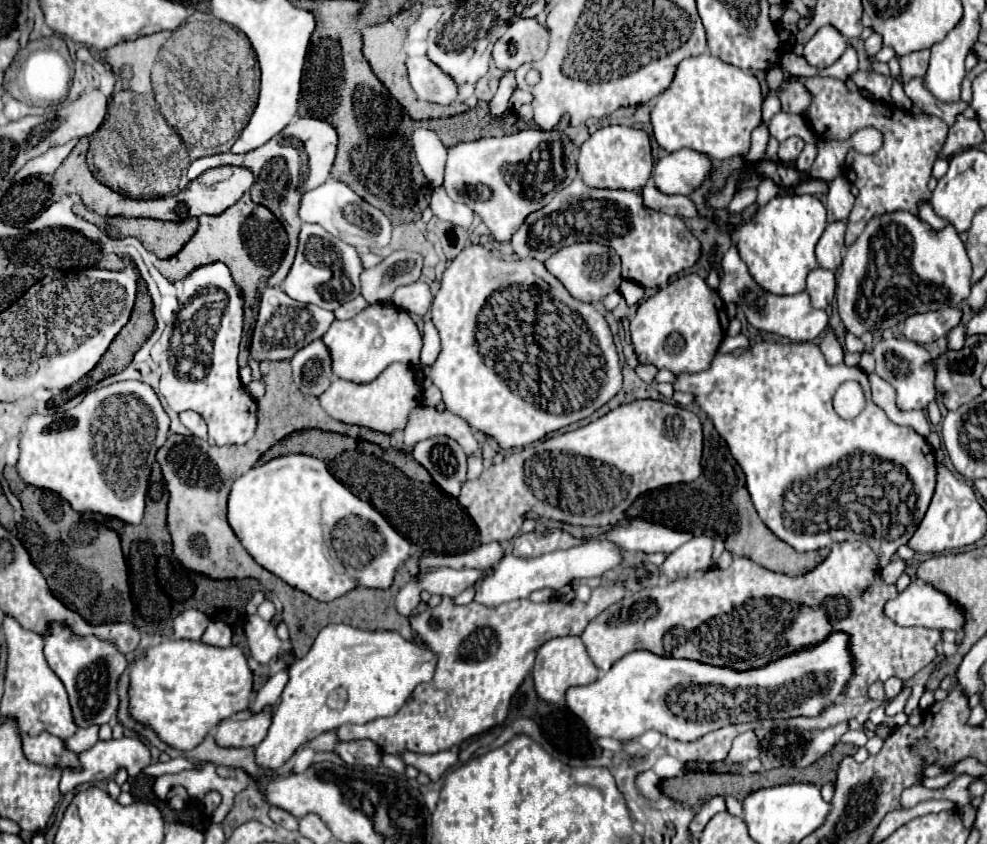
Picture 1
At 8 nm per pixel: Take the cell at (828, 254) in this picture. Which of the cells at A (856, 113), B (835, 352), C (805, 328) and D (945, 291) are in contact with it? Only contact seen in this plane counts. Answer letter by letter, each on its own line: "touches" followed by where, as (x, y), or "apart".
A: touches (844, 235)
B: apart
C: apart
D: touches (842, 259)

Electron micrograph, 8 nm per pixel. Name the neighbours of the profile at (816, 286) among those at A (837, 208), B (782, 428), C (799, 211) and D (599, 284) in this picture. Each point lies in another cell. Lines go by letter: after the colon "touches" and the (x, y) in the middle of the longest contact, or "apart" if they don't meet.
A: apart
B: apart
C: touches (806, 277)
D: apart

